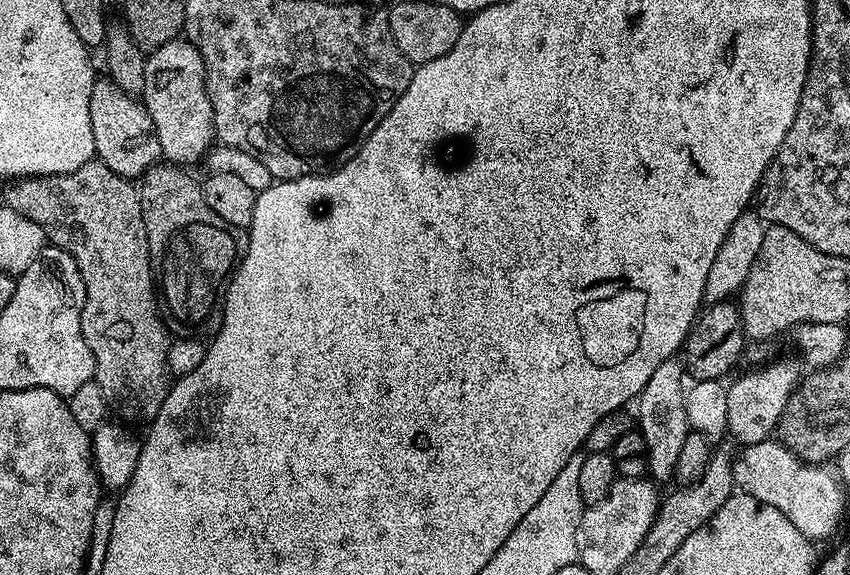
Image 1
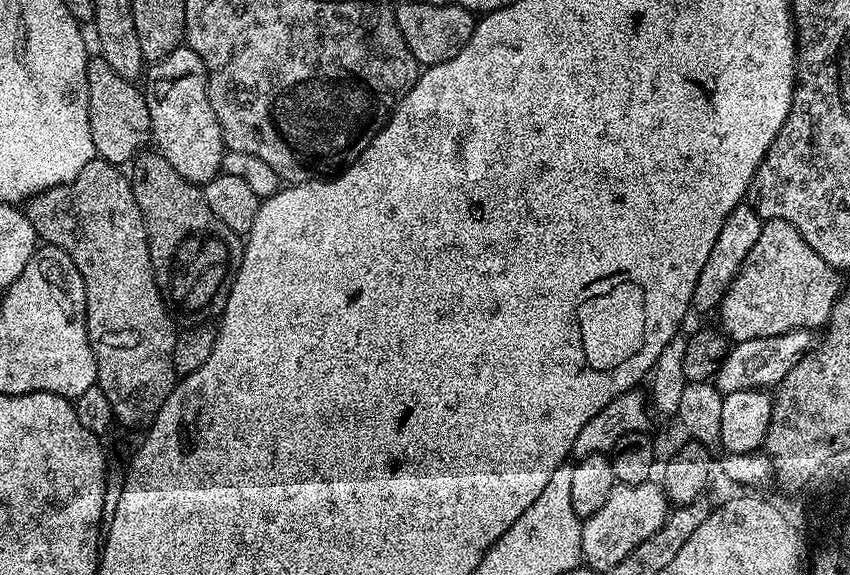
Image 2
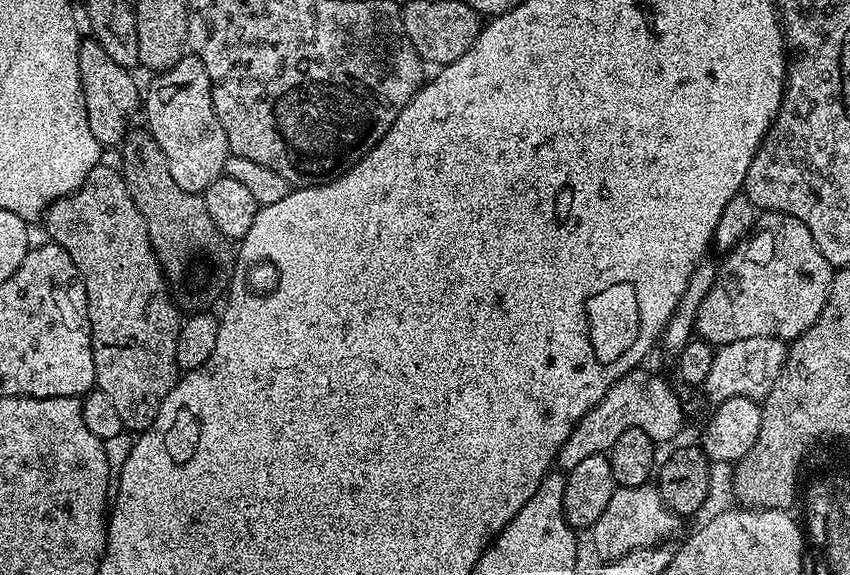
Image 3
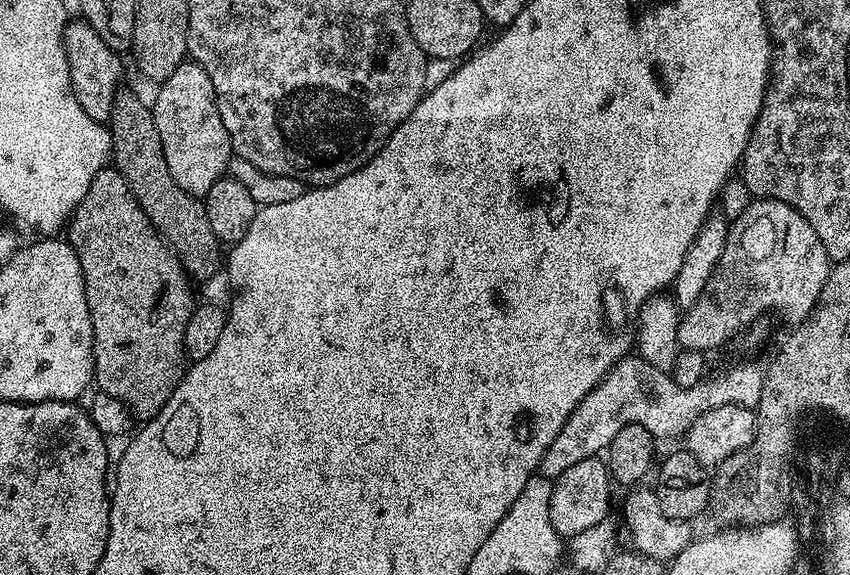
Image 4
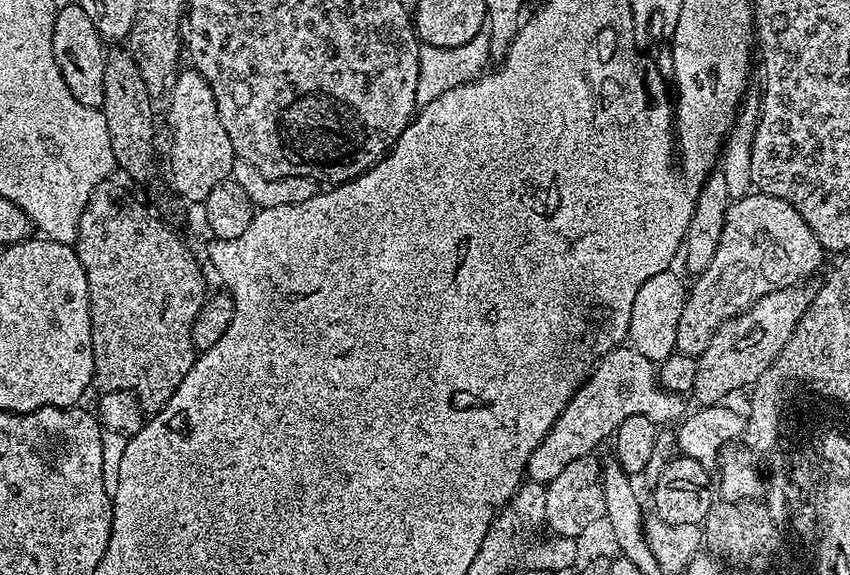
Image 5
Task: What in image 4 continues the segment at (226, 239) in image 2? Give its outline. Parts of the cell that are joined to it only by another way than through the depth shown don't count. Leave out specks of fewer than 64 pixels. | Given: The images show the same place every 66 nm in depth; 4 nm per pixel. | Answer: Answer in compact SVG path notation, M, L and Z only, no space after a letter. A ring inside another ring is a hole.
M121 90L116 94L116 101L112 107L112 118L110 121L112 138L110 160L121 178L130 186L138 206L150 218L150 222L156 231L159 232L165 244L176 253L180 264L193 281L208 280L216 271L222 268L222 245L216 239L214 230L210 230L210 223L207 222L207 210L203 199L186 194L174 178L170 178L170 170L166 166L166 154L162 154L162 138L158 138L158 126L154 126L152 109L147 103L143 104L132 92Z

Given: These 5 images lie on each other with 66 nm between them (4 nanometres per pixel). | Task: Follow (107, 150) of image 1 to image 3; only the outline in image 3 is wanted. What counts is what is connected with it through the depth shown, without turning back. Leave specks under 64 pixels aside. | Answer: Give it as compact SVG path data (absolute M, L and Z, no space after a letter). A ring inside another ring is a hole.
M95 38L81 39L78 50L78 74L80 82L78 90L85 98L86 118L89 120L91 133L101 146L119 145L130 131L128 123L132 115L142 108L142 88L136 85L133 73L129 69L118 66L106 50Z

